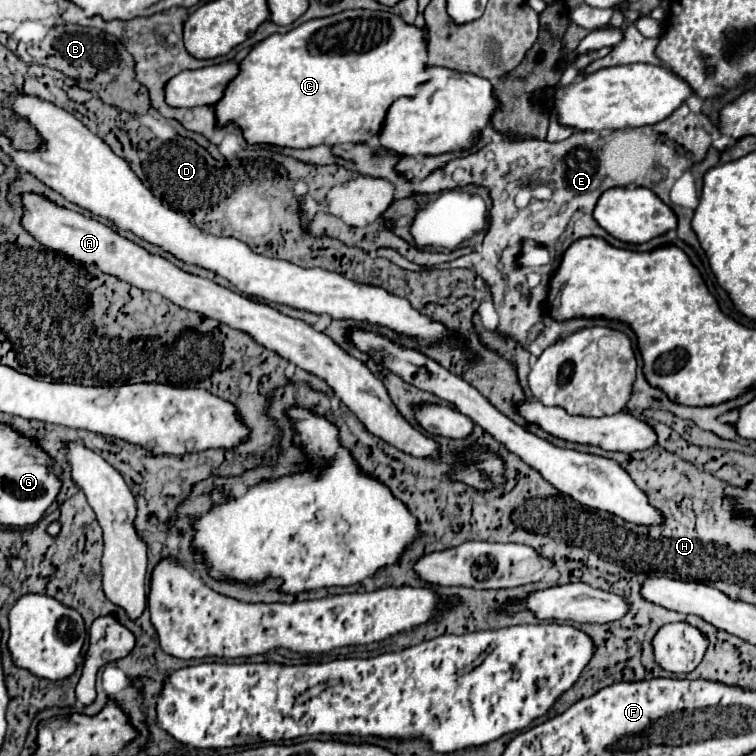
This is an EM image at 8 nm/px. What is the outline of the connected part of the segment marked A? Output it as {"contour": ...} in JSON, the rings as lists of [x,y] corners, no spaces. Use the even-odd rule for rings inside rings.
{"contour":[[[36,192],[22,194],[22,210],[24,210],[22,220],[20,220],[22,228],[34,240],[38,240],[42,246],[46,246],[54,252],[62,252],[64,256],[68,256],[70,260],[74,260],[78,264],[94,264],[104,274],[116,276],[136,288],[148,290],[148,292],[152,292],[152,290],[160,292],[164,298],[172,300],[174,304],[178,304],[182,308],[196,310],[196,312],[216,318],[236,330],[248,332],[256,342],[264,344],[268,350],[278,352],[282,358],[296,364],[298,368],[326,380],[328,386],[334,390],[334,394],[358,416],[358,420],[374,436],[386,440],[388,444],[392,444],[412,456],[436,454],[438,444],[434,440],[426,438],[424,434],[420,434],[414,426],[410,426],[402,418],[402,414],[392,404],[382,380],[376,378],[364,362],[346,354],[332,338],[314,330],[306,322],[290,318],[260,300],[254,300],[240,292],[222,288],[222,286],[214,284],[212,280],[188,274],[188,272],[180,270],[176,264],[168,262],[166,258],[150,254],[136,242],[120,236],[116,230],[102,224],[100,220],[84,216],[74,210],[68,210],[64,206],[58,206],[56,202],[52,202],[50,198],[46,198],[42,194],[36,194]]]}

